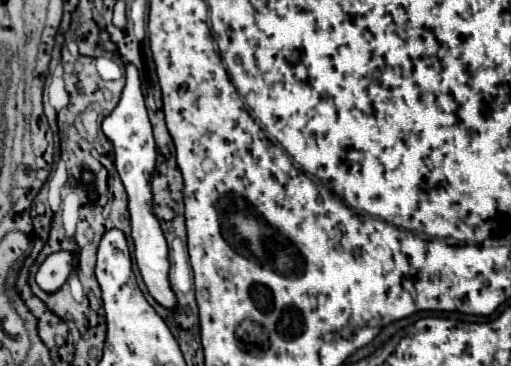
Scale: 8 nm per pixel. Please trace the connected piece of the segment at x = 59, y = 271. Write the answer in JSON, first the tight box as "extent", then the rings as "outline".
{"extent":[35,253,73,293],"outline":[[[51,253],[39,267],[35,281],[45,293],[55,293],[61,289],[61,285],[67,281],[69,273],[73,269],[73,253]]]}

